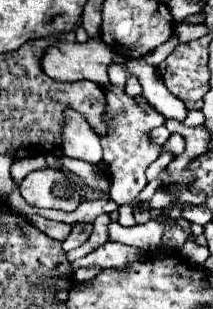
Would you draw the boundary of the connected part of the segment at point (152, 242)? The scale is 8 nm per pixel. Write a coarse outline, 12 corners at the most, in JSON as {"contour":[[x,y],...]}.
{"contour":[[166,214],[124,228],[110,222],[110,240],[150,252],[162,246]]}

